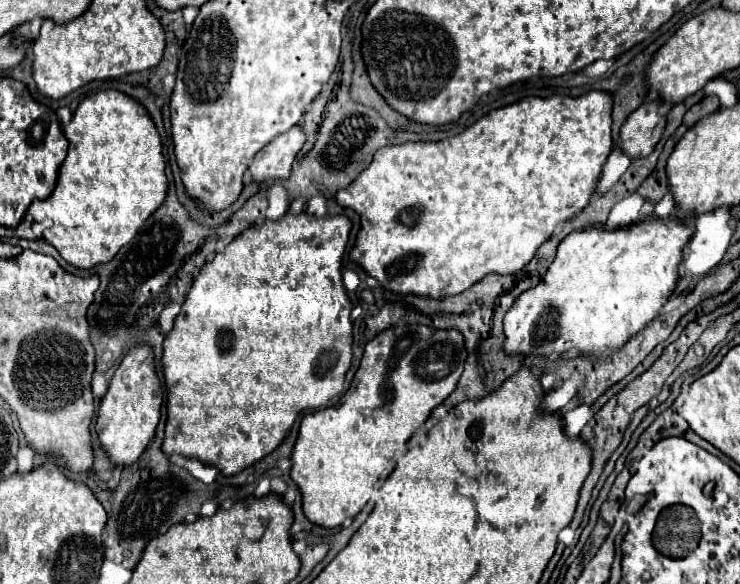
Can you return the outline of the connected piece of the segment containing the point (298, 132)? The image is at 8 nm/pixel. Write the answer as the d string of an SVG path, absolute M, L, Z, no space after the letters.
M293 126L287 132L279 134L277 138L273 138L267 146L263 146L253 164L251 164L251 174L255 182L263 182L263 180L287 180L291 174L291 166L295 156L299 154L299 150L303 148L307 136L303 126Z

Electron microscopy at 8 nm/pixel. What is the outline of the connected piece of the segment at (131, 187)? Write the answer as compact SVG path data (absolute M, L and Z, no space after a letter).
M101 90L87 96L63 132L69 140L69 150L59 168L57 186L49 198L35 200L27 212L35 222L51 220L43 238L53 244L69 264L77 268L93 268L97 264L111 262L115 254L137 234L153 210L165 200L169 184L165 176L161 136L147 108L119 90Z

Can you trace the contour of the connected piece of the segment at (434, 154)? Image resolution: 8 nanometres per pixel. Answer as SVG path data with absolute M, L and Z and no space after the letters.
M591 90L579 98L559 96L553 94L549 98L537 98L529 96L515 104L509 104L505 108L491 110L481 120L471 124L461 134L437 140L437 142L405 142L399 146L387 146L383 150L377 150L371 166L359 174L359 178L345 190L337 192L337 202L345 208L353 208L361 214L361 232L357 234L357 242L351 250L351 260L357 262L367 270L369 276L379 280L387 290L399 292L399 294L417 294L417 296L431 296L431 298L443 298L443 296L455 296L471 288L475 282L479 282L487 274L515 274L527 266L527 262L537 254L537 250L551 238L551 234L571 216L581 212L593 198L599 186L599 178L603 172L603 166L607 162L607 156L613 150L613 94L611 92L597 92Z

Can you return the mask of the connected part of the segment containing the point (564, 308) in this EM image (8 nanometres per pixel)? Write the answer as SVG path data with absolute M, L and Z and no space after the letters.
M649 218L649 220L641 220L641 222L635 222L627 228L619 228L619 230L611 230L607 226L589 226L589 228L583 228L583 230L577 230L577 232L571 232L557 248L557 256L551 264L551 268L547 270L547 274L541 278L541 282L523 292L515 304L511 306L511 310L505 314L505 352L509 354L533 354L533 356L539 356L539 354L563 354L567 350L579 350L583 356L597 356L597 358L607 358L607 354L619 350L631 336L635 336L637 332L641 332L647 324L651 324L661 308L667 304L667 300L671 298L671 294L675 292L675 286L679 282L679 266L683 264L683 248L689 244L693 236L693 228L689 228L683 220L675 220L675 218Z

